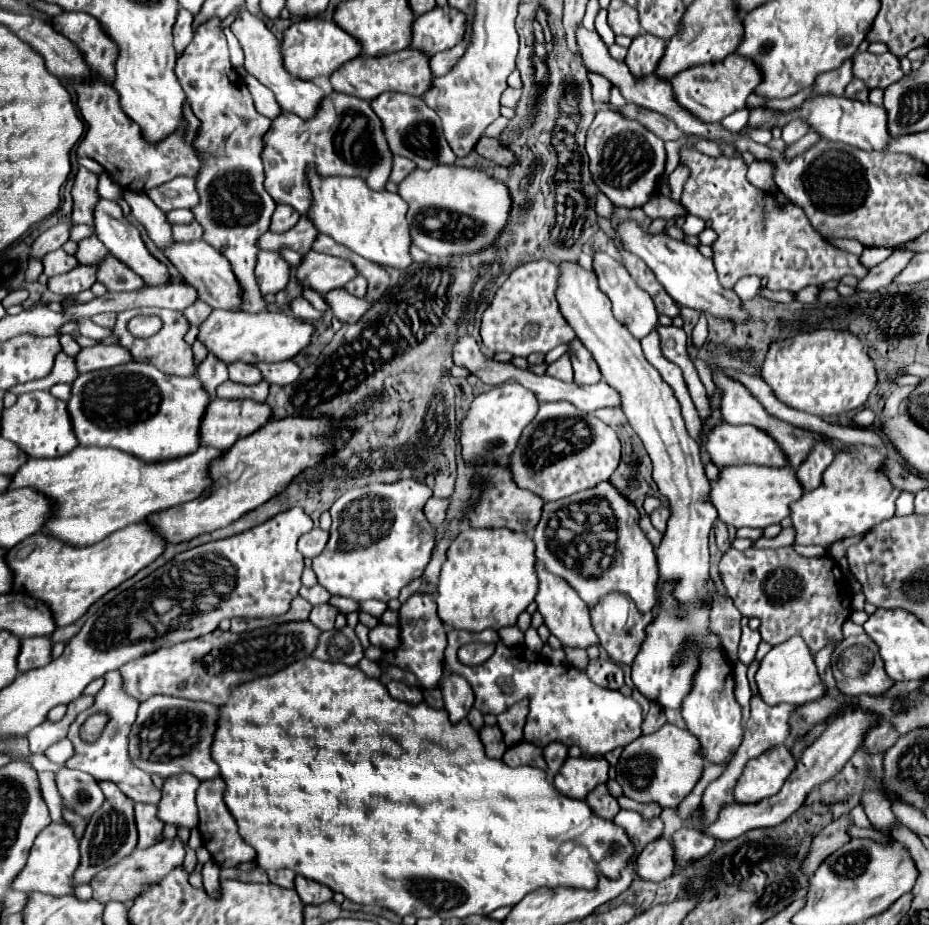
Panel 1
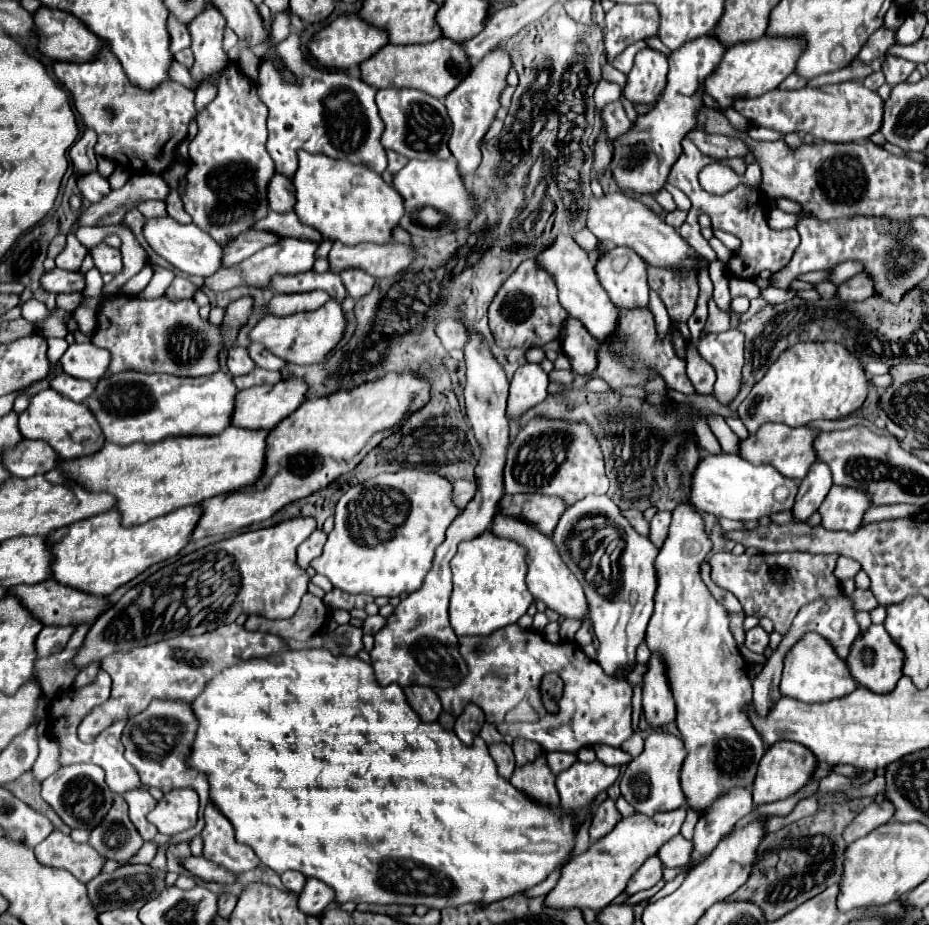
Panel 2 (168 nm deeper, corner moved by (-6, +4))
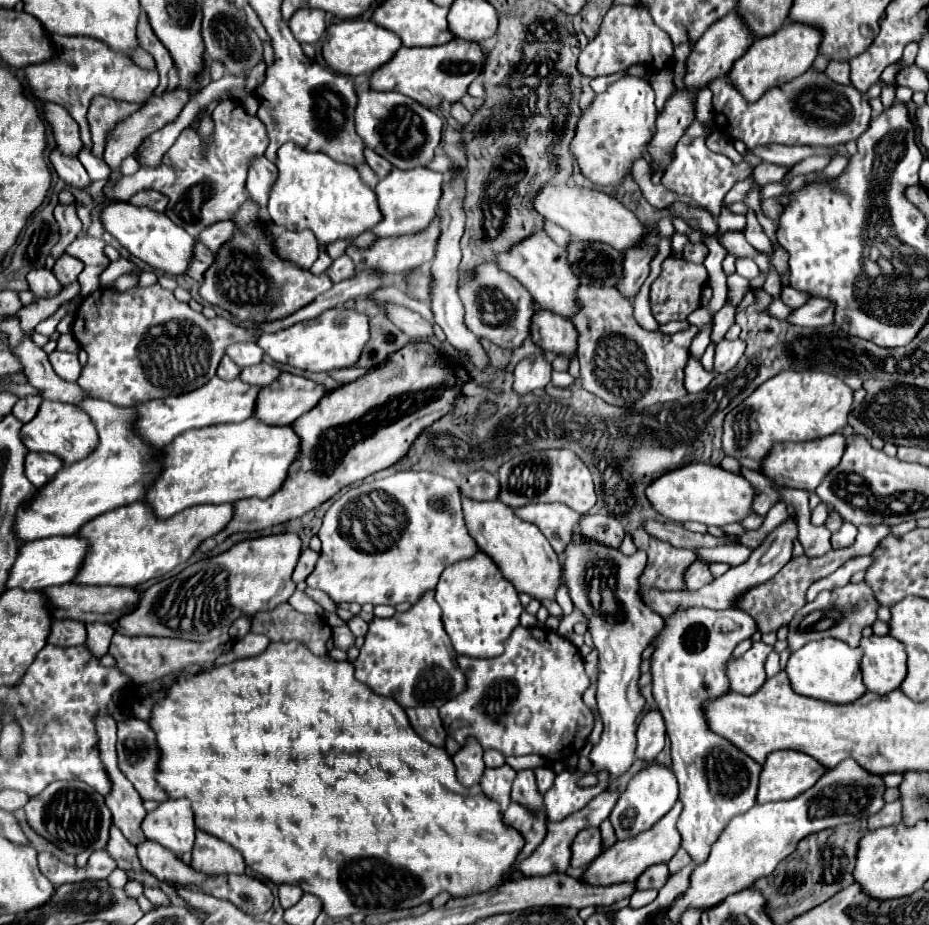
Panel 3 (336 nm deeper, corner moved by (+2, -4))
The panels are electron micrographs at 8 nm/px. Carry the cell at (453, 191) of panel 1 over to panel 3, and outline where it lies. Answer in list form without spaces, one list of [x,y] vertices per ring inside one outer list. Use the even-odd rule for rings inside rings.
[[[395,167],[385,179],[377,183],[375,195],[377,195],[377,205],[381,209],[381,215],[383,215],[379,225],[369,229],[375,237],[397,237],[397,235],[407,235],[407,233],[419,233],[437,215],[437,205],[441,197],[441,173],[431,171],[427,167],[415,167],[415,169]]]

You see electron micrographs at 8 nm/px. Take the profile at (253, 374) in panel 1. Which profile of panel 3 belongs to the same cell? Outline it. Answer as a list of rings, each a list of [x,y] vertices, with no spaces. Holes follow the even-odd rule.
[[[225,355],[225,357],[221,359],[221,365],[219,365],[219,369],[217,369],[217,375],[219,375],[221,379],[231,381],[231,379],[237,379],[239,373],[241,373],[241,369],[239,369],[239,367]]]

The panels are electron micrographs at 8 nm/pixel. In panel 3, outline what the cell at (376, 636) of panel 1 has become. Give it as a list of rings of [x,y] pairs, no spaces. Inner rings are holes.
[[[355,615],[353,619],[349,619],[349,621],[347,621],[347,627],[349,627],[351,633],[357,635],[357,637],[363,637],[363,635],[367,633],[367,623],[365,623],[359,615]]]

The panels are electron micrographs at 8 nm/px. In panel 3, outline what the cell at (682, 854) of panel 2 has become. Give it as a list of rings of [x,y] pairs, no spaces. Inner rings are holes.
[[[653,865],[649,867],[635,883],[637,891],[643,891],[643,889],[661,889],[665,883],[667,883],[667,865]]]

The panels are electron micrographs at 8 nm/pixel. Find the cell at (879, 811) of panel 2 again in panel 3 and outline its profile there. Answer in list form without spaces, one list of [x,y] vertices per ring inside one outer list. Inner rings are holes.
[[[899,801],[887,803],[879,813],[869,817],[869,829],[879,829],[885,825],[897,825],[897,823],[901,823],[901,803]]]

